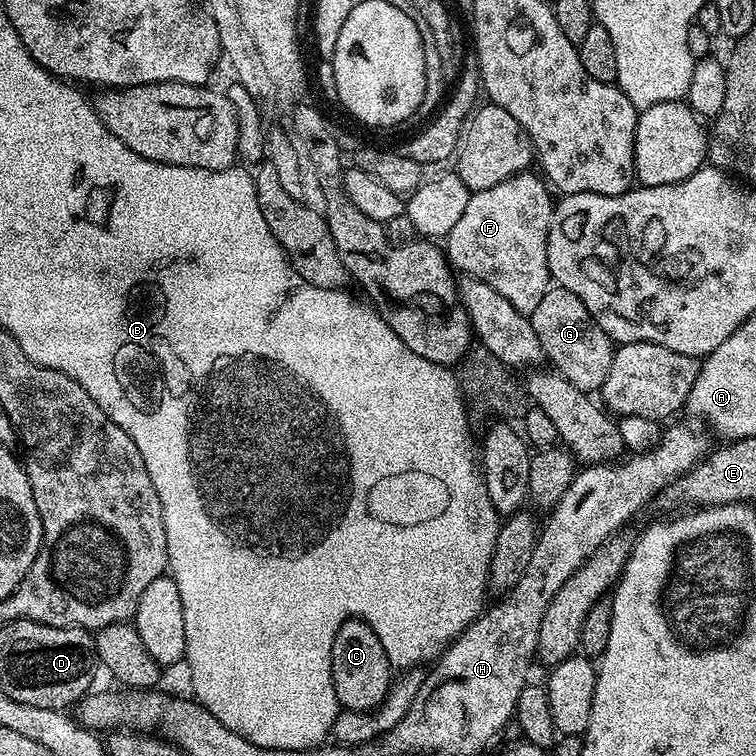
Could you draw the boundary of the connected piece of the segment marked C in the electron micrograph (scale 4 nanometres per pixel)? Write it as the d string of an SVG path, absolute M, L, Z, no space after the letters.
M353 618L338 630L332 647L332 677L341 709L370 712L379 709L387 701L394 675L388 652L384 648L387 648L385 641L378 638L375 627L367 619Z

